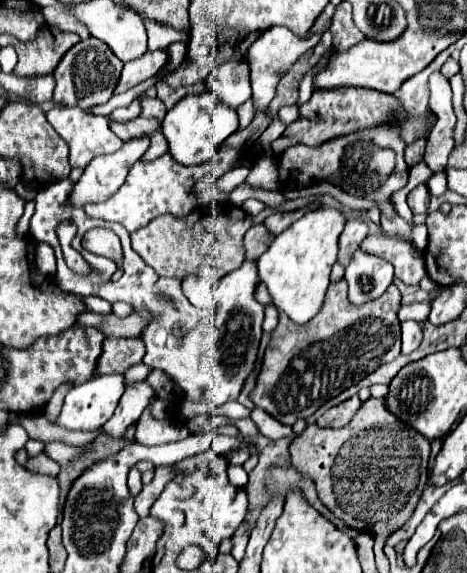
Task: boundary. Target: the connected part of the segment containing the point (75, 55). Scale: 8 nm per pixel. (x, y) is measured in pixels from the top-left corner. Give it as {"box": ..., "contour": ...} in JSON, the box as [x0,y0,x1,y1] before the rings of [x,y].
{"box":[53,38,123,110],"contour":[[[89,38],[85,42],[79,42],[63,56],[63,60],[59,62],[59,66],[53,72],[55,82],[57,82],[53,100],[57,104],[79,106],[83,110],[89,110],[97,104],[105,104],[113,96],[121,70],[123,70],[123,62],[117,60],[111,54],[111,50],[105,44],[101,44],[101,40]]]}

